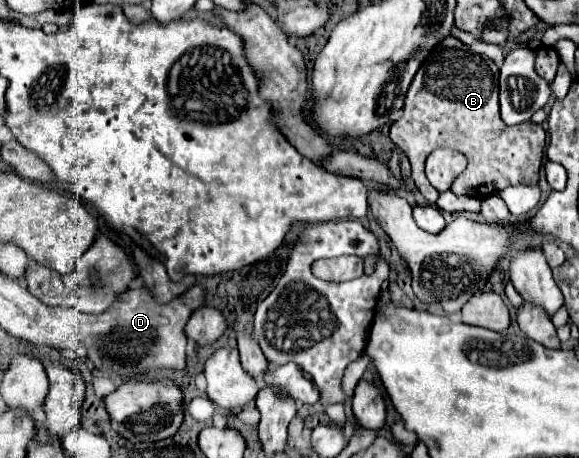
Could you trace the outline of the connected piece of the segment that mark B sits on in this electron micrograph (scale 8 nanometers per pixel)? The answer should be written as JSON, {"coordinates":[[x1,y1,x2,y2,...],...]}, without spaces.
{"coordinates":[[447,36,441,46,431,54,433,62,439,64,423,64,421,70,415,74,411,88,405,98,405,108,403,116,391,126,391,140,407,154,413,170,413,180,425,200,429,204,437,202,439,192,429,184,425,176,425,158,429,152,435,148,451,148,457,152,463,152,465,158,469,160,467,170,459,174,459,178,454,181,452,191,457,196,475,196,475,198,487,198,497,192,501,192,507,186,517,186,517,184,537,184,539,180,539,168,541,168,541,158,543,158,543,148,545,148,545,132,539,124,531,121,515,126,505,126,499,118,499,68,497,64,483,54,475,56,463,42,459,42,453,36]]}

